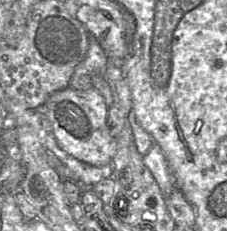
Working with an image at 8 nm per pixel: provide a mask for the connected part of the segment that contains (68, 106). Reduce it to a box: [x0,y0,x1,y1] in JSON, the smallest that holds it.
[43,87,117,166]

